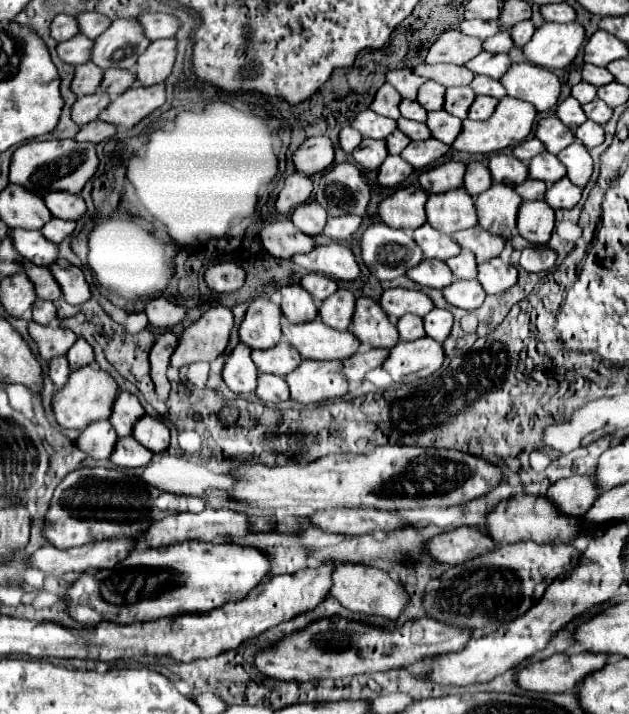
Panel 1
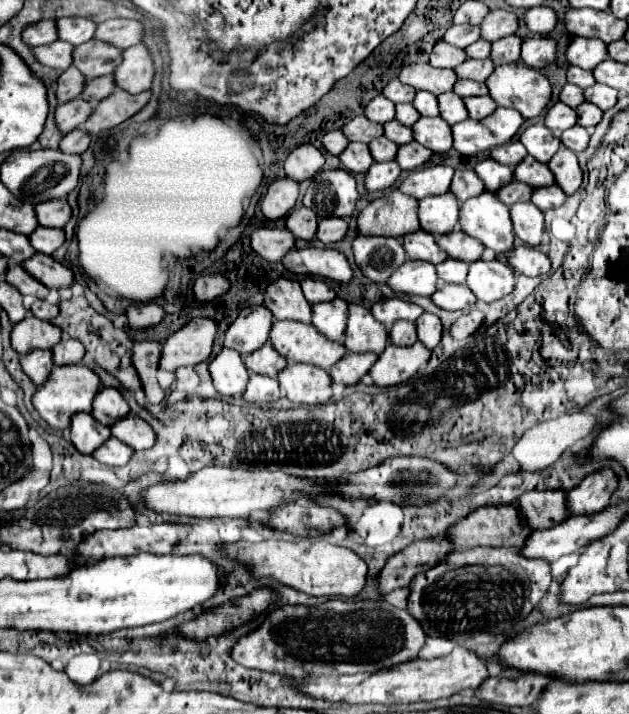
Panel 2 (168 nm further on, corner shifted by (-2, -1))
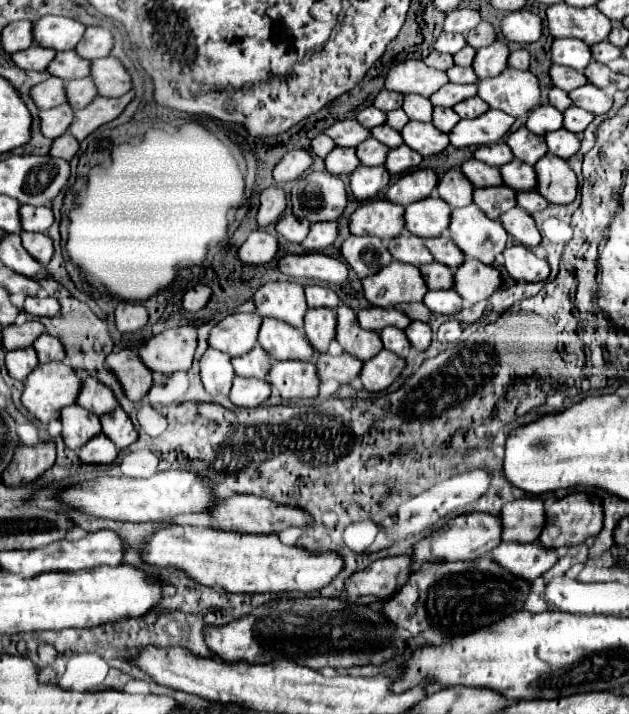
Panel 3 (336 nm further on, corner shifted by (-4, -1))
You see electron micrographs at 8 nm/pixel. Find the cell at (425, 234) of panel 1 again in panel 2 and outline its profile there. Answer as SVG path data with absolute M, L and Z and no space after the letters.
M417 230L413 234L403 236L401 242L411 260L425 260L431 264L441 264L443 260L447 260L447 254L435 244L435 240L429 232Z

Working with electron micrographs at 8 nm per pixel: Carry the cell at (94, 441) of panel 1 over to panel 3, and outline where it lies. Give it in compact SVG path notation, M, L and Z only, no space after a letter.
M79 404L63 408L61 422L63 422L63 440L71 450L79 450L91 438L101 434L101 420L91 412L87 412L85 408L81 408Z

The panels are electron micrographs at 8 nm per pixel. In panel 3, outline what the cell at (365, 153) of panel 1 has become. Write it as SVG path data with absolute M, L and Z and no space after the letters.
M337 146L327 158L325 158L325 166L329 172L333 172L335 176L349 176L353 172L353 168L357 168L361 162L357 160L357 152L355 148L343 148Z

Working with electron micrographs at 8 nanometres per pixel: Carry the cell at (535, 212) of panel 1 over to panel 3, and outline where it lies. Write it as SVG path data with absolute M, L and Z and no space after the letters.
M511 208L509 212L505 212L501 216L501 224L507 234L517 238L527 248L535 248L541 242L541 234L535 226L533 216L529 212L523 212L523 208Z

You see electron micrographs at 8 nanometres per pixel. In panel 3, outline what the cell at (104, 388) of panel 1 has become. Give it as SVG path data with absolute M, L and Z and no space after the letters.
M61 362L39 364L25 380L21 396L23 406L41 422L61 418L61 410L77 402L83 380L77 372Z

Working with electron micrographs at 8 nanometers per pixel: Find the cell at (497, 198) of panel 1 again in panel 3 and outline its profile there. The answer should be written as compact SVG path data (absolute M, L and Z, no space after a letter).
M477 204L455 208L451 212L449 234L465 256L481 260L483 264L493 264L495 256L505 250L509 240L501 222L489 220Z

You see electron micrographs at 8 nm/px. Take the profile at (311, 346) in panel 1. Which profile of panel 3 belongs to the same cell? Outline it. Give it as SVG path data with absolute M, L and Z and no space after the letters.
M263 320L259 344L271 354L273 360L313 360L317 354L303 328L295 328L281 320Z

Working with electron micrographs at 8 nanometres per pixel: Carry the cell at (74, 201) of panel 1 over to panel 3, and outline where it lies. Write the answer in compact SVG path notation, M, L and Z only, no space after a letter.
M23 206L21 208L23 230L27 232L47 232L55 222L51 206Z

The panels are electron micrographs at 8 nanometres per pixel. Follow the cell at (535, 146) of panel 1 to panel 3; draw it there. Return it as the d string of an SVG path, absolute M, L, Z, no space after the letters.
M497 142L497 144L491 144L491 146L481 146L473 156L477 160L481 160L485 164L491 164L491 166L497 166L497 168L501 168L503 164L513 160L513 152L509 150L509 146L505 142Z

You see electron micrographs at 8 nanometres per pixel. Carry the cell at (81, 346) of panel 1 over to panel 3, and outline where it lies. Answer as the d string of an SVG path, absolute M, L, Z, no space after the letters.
M43 334L35 340L33 348L37 350L37 356L39 356L39 362L45 364L45 362L61 362L65 360L67 352L65 352L65 346L61 344L61 340L57 340L55 336L49 336L49 334Z

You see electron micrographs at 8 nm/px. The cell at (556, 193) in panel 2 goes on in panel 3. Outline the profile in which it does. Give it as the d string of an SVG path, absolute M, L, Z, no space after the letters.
M529 190L529 192L517 192L517 204L529 214L535 214L539 210L545 210L549 206L549 200L545 200L539 192Z

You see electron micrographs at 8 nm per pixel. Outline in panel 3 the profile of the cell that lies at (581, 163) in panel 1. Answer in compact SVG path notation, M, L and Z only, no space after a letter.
M547 154L535 164L537 192L551 204L569 204L577 196L577 176L571 166L559 156Z

